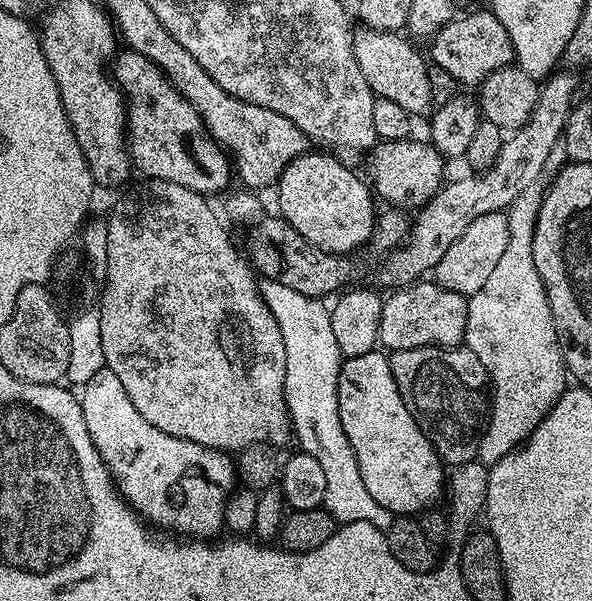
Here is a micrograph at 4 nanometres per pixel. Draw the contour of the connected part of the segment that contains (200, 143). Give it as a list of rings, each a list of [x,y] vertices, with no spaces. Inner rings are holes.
[[[124,49],[115,56],[110,75],[123,93],[128,108],[128,154],[139,174],[141,171],[148,179],[186,185],[186,189],[194,189],[205,197],[212,197],[215,191],[227,185],[228,178],[231,180],[234,175],[228,153],[212,139],[204,118],[178,93],[161,67],[142,57],[142,53]]]

